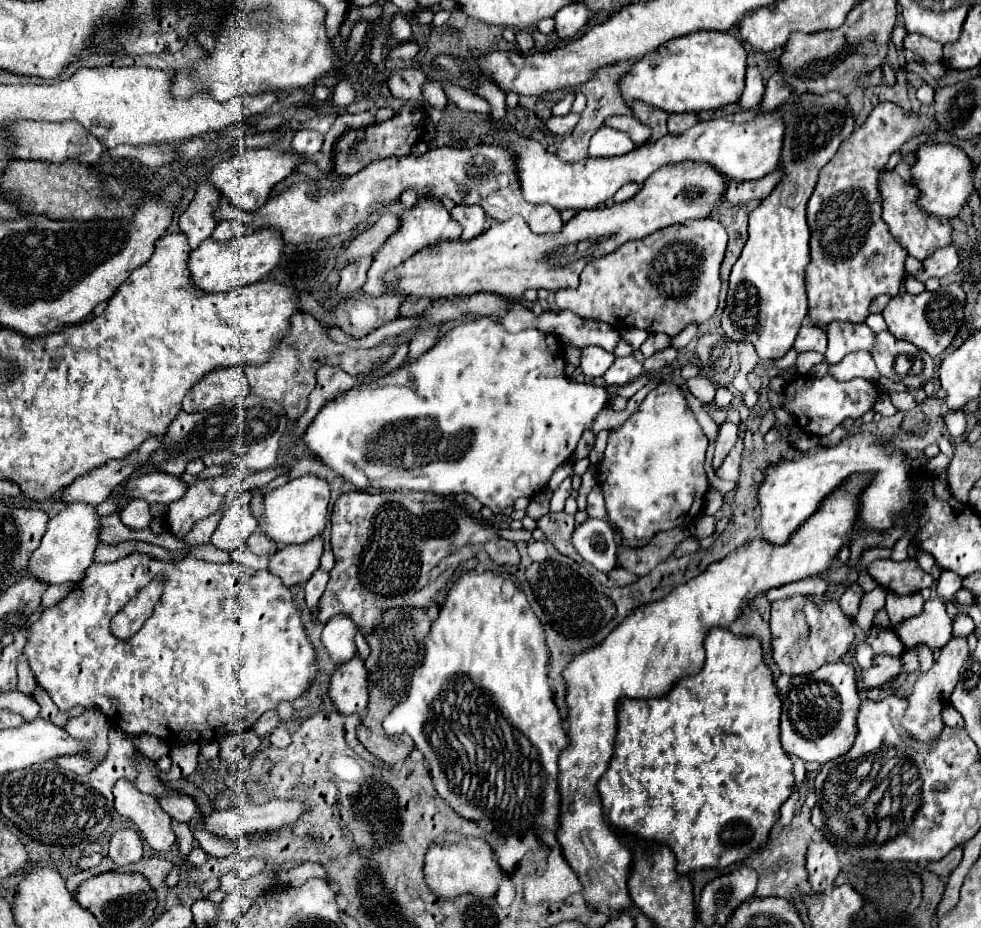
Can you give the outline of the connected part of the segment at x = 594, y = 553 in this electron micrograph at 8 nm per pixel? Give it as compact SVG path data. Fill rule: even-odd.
M587 519L573 531L573 547L599 571L607 573L617 565L615 533L603 519Z

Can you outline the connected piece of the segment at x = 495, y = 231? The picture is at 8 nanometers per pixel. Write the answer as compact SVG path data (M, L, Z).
M679 163L673 167L661 167L655 171L647 183L641 187L641 191L625 201L615 203L613 207L605 209L583 209L579 211L571 221L565 223L565 227L559 233L549 235L535 235L525 219L521 215L513 215L509 221L493 223L487 231L477 235L471 241L453 239L453 243L433 243L433 247L421 249L421 253L409 257L405 263L395 267L389 275L383 275L383 283L391 293L403 293L403 295L423 295L431 299L445 299L453 295L471 295L477 291L497 291L499 295L509 297L521 297L527 289L547 289L547 291L559 291L565 287L577 287L579 275L585 267L585 263L603 257L611 253L615 247L619 247L625 241L647 237L667 225L673 223L685 223L689 219L705 219L709 217L711 209L719 201L719 195L725 191L725 177L717 175L713 167L707 163Z

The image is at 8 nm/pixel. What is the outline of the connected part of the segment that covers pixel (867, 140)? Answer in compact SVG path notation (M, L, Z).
M879 103L861 129L847 137L837 155L821 169L817 187L807 203L811 227L811 261L805 269L809 321L827 325L831 321L865 323L869 303L879 295L897 295L905 275L905 247L889 233L881 219L879 173L887 159L905 141L919 133L935 131L935 119L909 115L895 103Z

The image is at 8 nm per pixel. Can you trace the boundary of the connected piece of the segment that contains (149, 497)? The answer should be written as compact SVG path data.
M147 473L131 477L123 483L123 497L127 499L145 499L147 503L163 503L181 499L185 493L185 483L179 477L167 473Z

